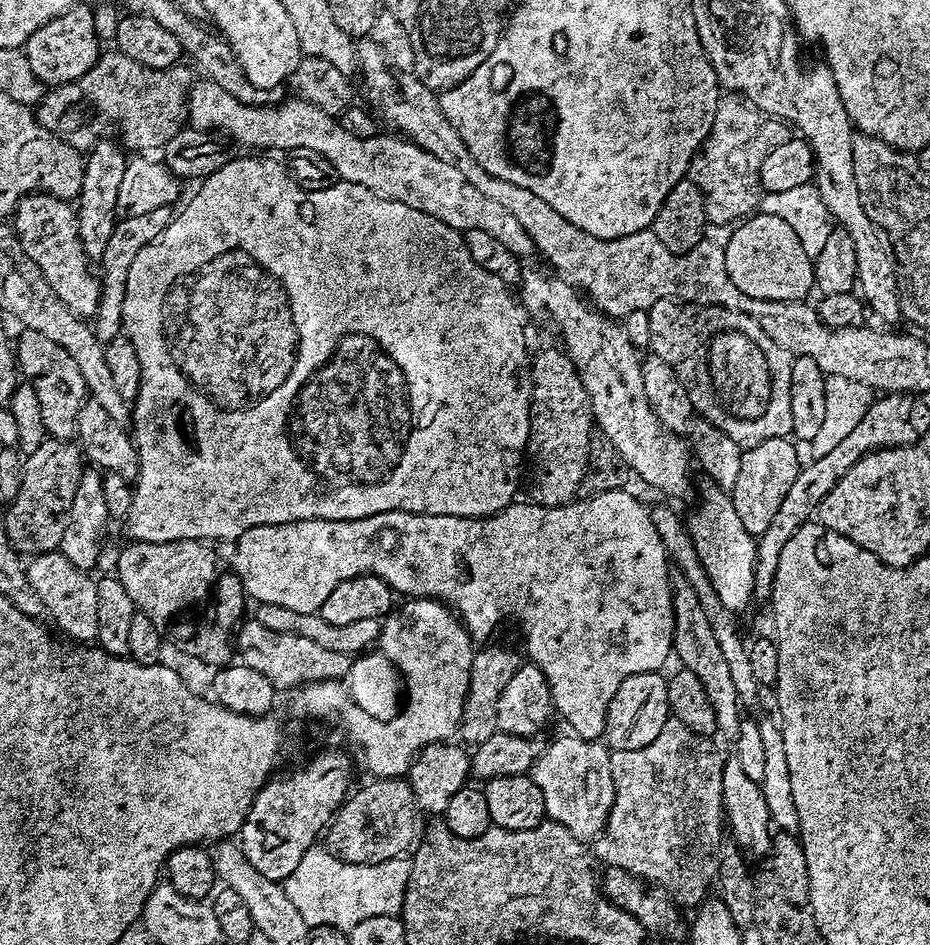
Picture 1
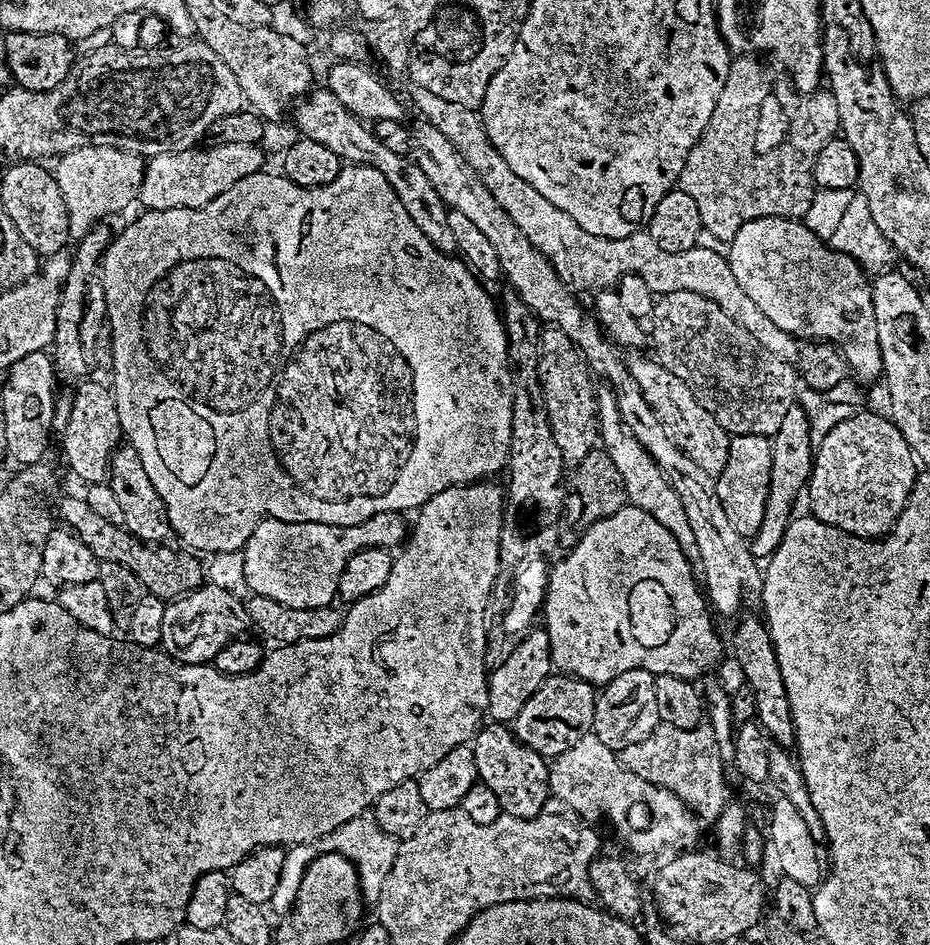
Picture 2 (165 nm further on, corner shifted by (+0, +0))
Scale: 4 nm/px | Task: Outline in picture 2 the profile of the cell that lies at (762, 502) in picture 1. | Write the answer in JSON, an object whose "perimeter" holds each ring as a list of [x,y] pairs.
{"perimeter":[[[732,436],[726,467],[716,479],[719,501],[730,518],[730,524],[740,535],[755,538],[760,532],[762,518],[766,518],[766,498],[770,494],[770,462],[772,442],[766,436]]]}

